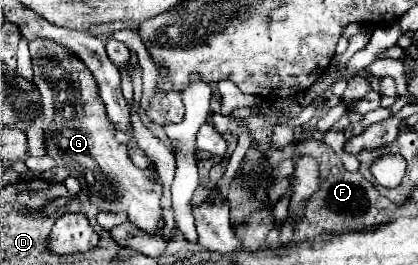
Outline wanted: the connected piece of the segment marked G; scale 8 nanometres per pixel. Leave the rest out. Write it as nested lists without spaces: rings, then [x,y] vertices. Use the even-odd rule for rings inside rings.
[[[50,40],[32,42],[30,56],[34,64],[34,84],[42,94],[42,128],[48,136],[46,152],[56,160],[56,168],[44,172],[42,178],[62,182],[64,178],[74,176],[98,210],[128,212],[134,226],[152,234],[158,232],[158,220],[162,218],[162,184],[150,180],[148,170],[136,168],[130,162],[126,146],[114,140],[114,126],[106,116],[106,108],[90,70],[82,66],[74,54]]]

